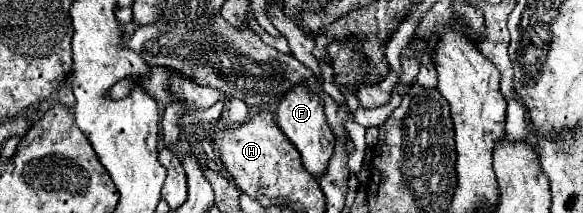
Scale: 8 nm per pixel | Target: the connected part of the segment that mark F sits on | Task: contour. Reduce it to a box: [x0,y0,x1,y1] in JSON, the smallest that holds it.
[277,84,335,178]

